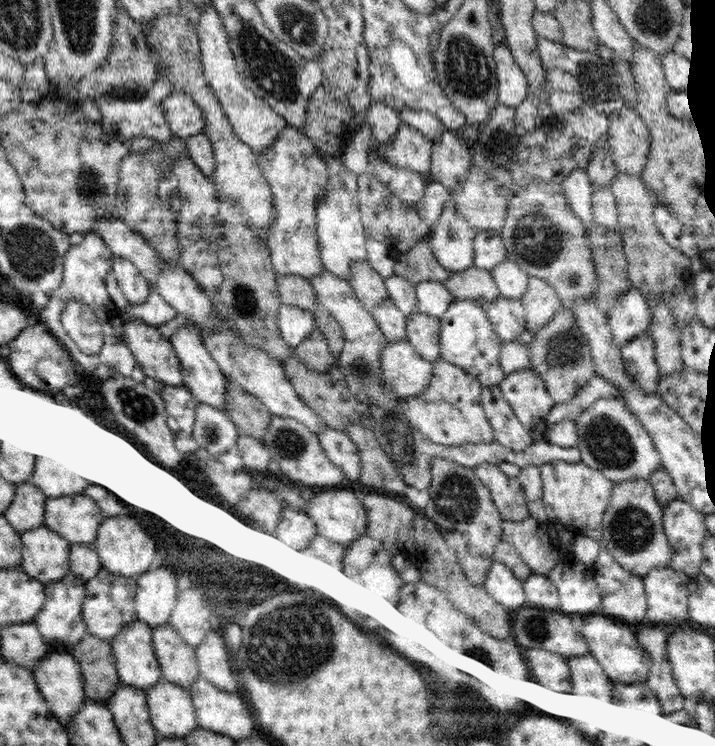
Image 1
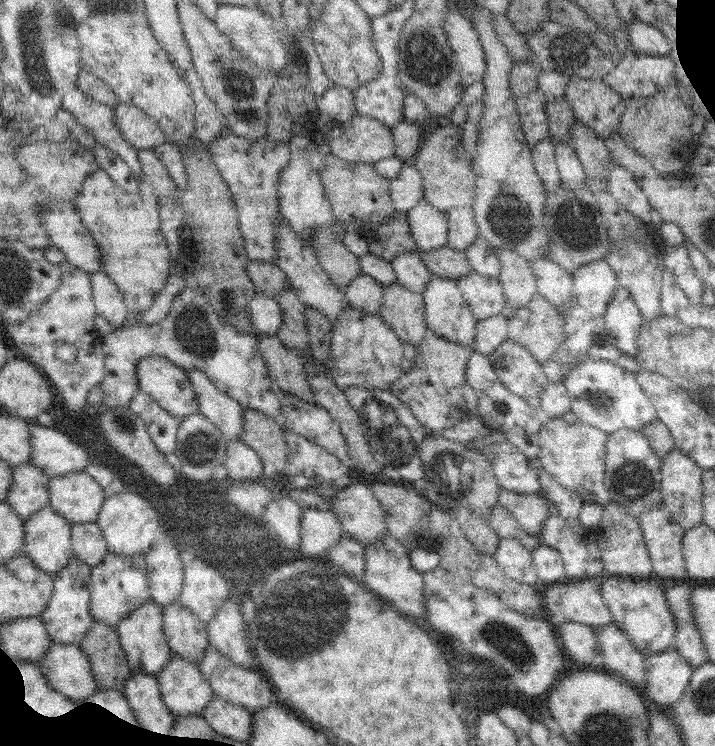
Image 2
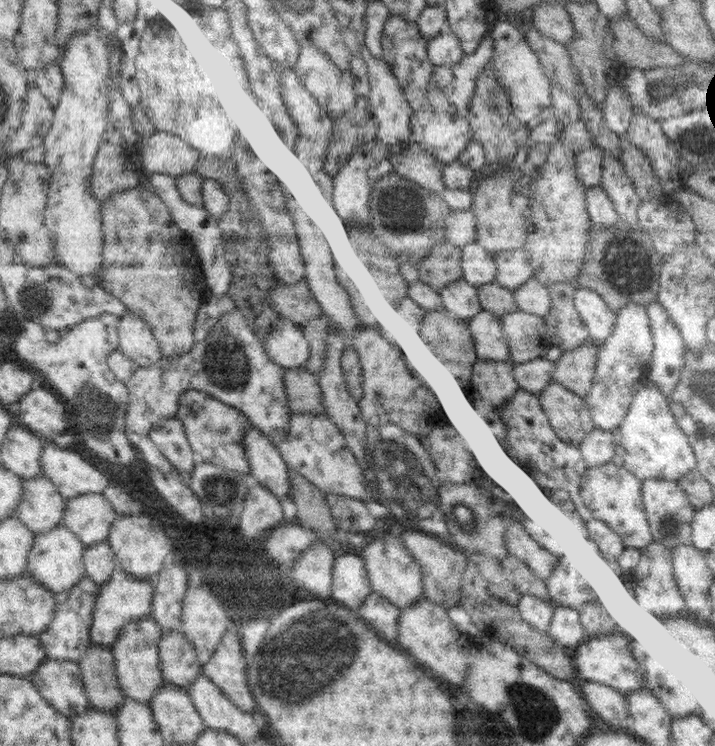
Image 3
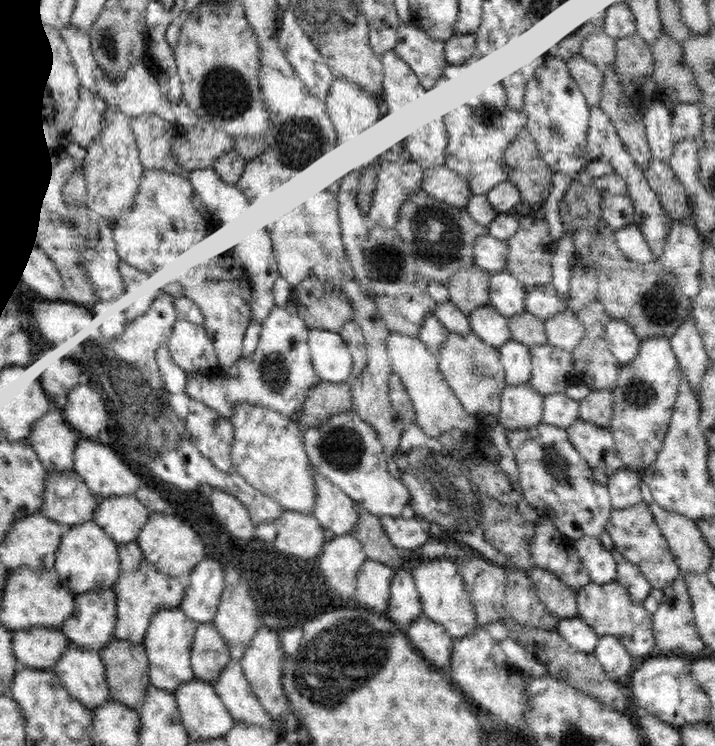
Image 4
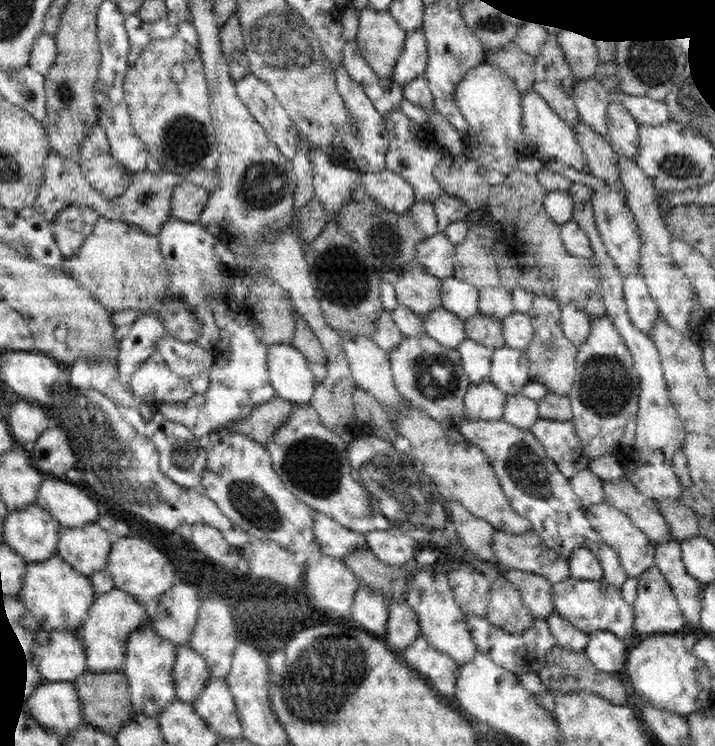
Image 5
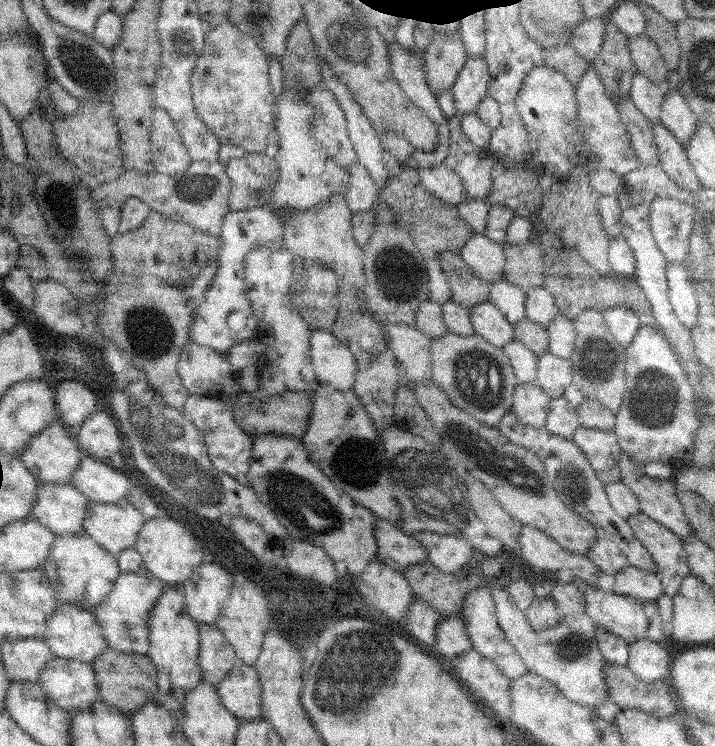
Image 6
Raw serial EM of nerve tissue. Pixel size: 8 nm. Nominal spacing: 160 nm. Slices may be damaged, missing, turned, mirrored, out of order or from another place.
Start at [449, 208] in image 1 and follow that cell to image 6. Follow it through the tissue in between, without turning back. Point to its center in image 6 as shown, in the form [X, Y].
[510, 300]

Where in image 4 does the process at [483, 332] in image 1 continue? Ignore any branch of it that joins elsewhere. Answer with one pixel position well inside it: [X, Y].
[516, 358]

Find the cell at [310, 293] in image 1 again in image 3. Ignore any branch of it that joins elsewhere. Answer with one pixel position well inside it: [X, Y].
[296, 303]

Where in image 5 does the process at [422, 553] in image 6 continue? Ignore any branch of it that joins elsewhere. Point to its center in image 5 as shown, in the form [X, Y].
[335, 541]

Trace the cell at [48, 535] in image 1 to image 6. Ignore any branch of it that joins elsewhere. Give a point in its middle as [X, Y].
[83, 573]

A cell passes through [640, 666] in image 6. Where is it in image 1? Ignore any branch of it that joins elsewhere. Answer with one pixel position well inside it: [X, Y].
[540, 592]

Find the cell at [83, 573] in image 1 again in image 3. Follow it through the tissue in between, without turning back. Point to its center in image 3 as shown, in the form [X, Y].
[99, 562]

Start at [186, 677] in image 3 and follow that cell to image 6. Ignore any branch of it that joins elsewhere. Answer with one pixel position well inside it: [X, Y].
[218, 658]

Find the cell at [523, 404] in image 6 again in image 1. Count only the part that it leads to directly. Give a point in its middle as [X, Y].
[450, 413]

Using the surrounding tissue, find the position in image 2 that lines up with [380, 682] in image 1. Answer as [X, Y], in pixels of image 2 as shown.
[398, 653]

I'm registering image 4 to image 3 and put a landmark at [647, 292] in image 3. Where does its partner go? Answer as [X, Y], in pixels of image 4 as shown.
[680, 337]

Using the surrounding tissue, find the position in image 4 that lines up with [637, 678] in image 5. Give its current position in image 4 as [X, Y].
[654, 686]

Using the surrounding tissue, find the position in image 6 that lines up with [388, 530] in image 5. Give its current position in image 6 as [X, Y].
[426, 532]

